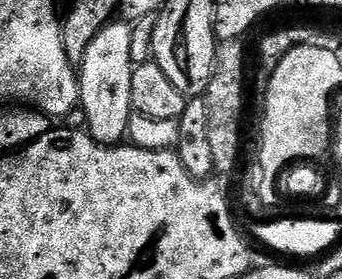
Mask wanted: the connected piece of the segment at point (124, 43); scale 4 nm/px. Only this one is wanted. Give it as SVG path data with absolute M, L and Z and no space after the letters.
M111 20L99 32L96 40L88 44L88 52L80 63L78 75L78 97L80 114L86 117L85 129L100 144L105 146L119 145L127 137L130 129L132 104L132 36L134 27L128 21Z

